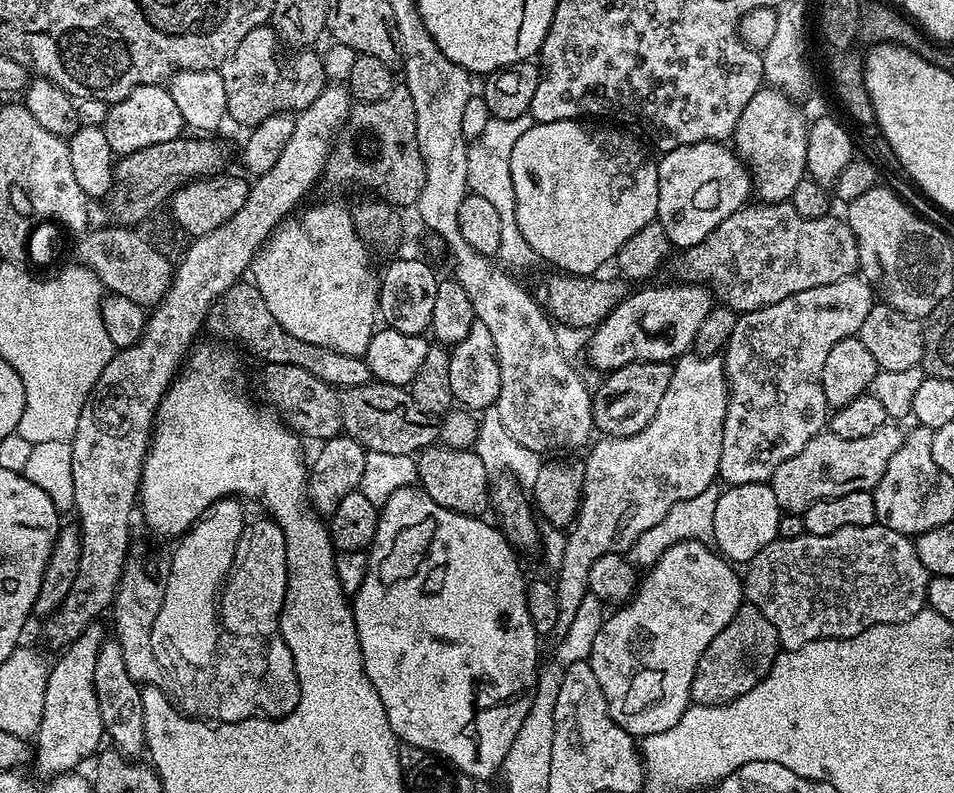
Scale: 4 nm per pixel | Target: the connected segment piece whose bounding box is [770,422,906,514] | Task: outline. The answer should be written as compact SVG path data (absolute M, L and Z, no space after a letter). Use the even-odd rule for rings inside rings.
M896 422L884 424L874 434L866 434L866 438L838 438L831 430L825 430L810 438L794 458L786 458L782 466L774 470L770 481L774 490L774 498L778 498L778 506L784 512L803 513L814 502L825 500L826 498L838 498L842 494L851 492L872 492L878 486L882 474L886 474L886 466L890 463L890 458L898 451L898 446L902 446L906 435L905 429L900 429L901 425Z

